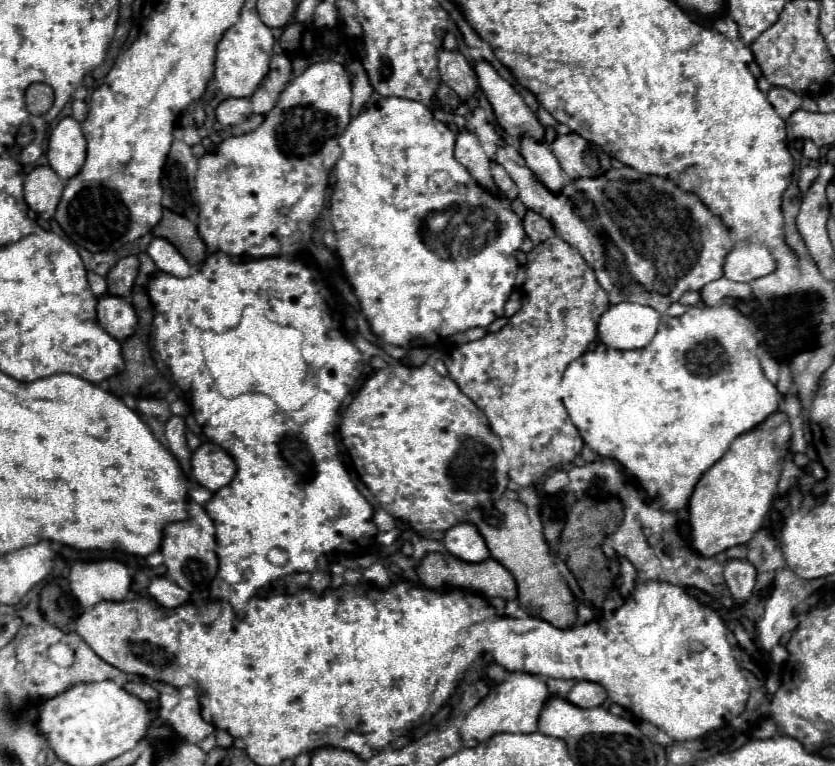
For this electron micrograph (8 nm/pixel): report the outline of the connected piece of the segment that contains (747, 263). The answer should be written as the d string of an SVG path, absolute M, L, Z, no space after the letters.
M737 242L725 260L725 276L735 282L751 282L773 272L775 260L757 242Z

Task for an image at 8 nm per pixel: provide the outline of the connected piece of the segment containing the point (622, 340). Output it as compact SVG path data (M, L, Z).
M641 302L611 304L599 322L599 338L617 350L647 346L661 326L661 314Z

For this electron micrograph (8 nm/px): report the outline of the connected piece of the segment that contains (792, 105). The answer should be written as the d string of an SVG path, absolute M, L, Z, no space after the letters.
M771 86L771 90L767 92L767 98L775 106L775 110L781 118L791 116L791 112L795 112L799 108L799 96L789 88Z

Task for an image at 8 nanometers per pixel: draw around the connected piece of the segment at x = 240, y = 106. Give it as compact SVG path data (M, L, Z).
M227 98L217 108L217 122L221 126L233 126L239 124L249 114L251 114L249 98Z

